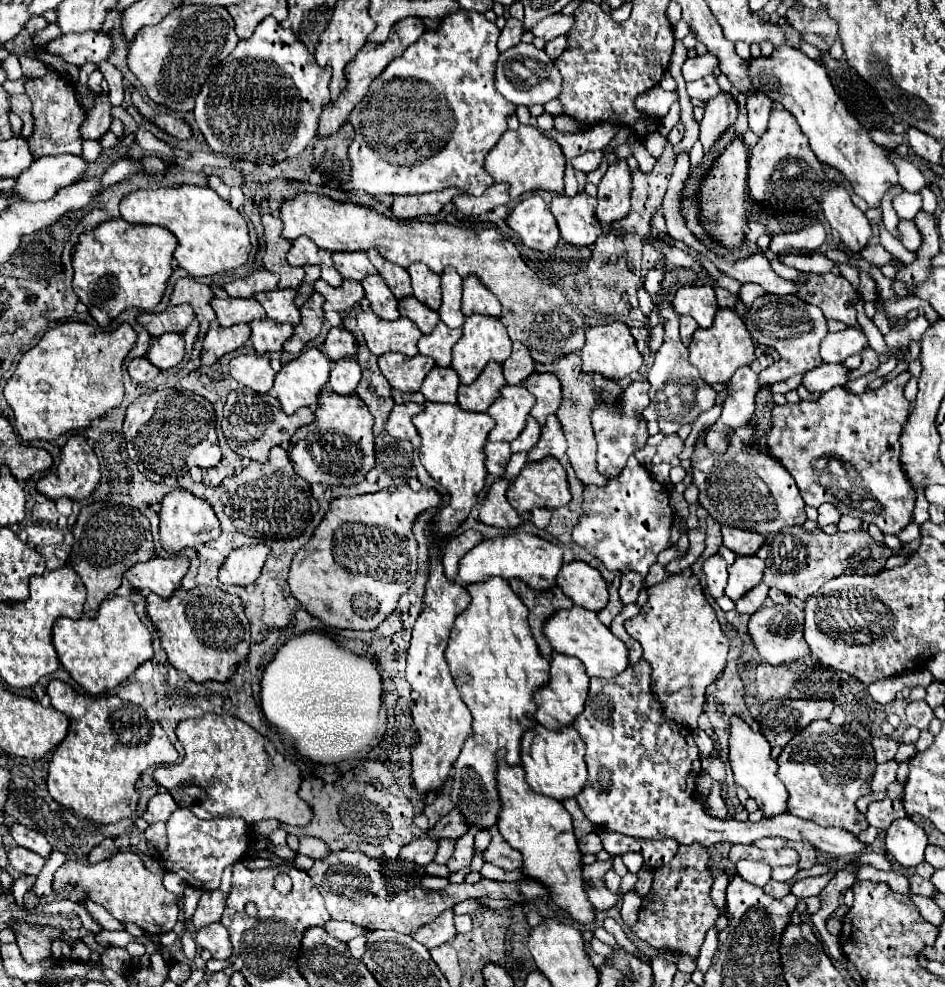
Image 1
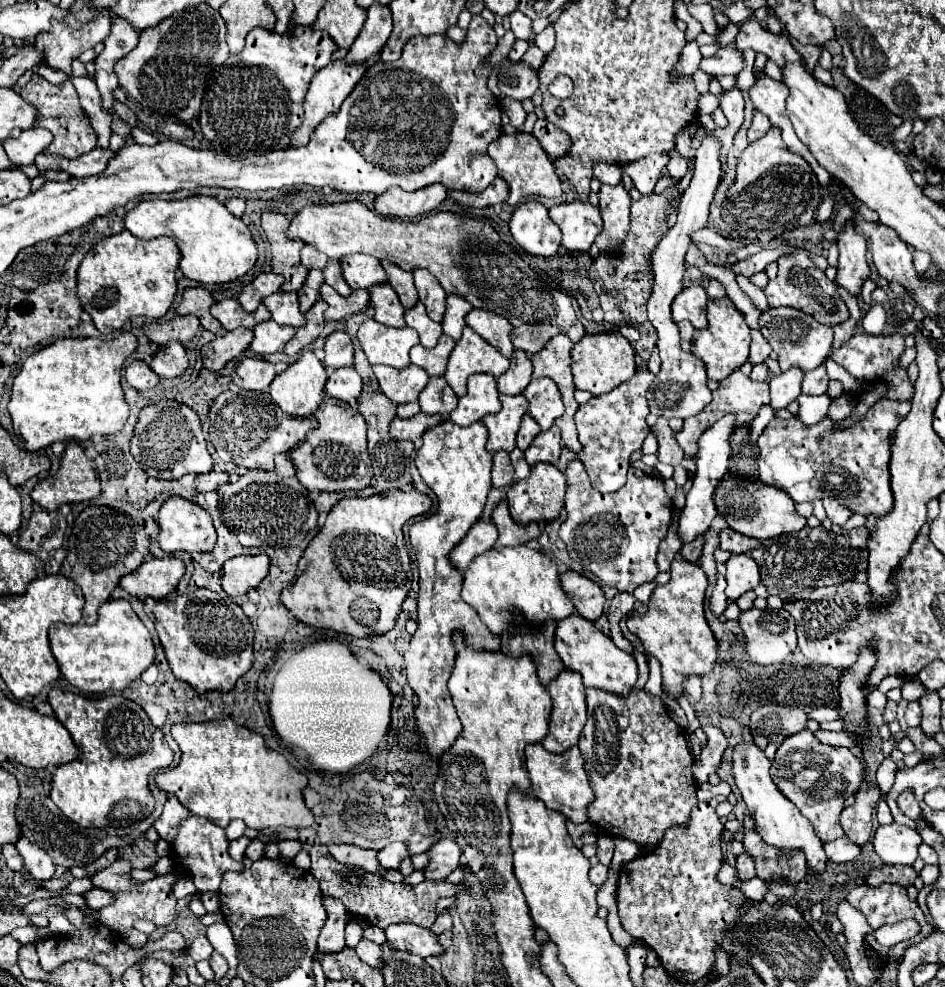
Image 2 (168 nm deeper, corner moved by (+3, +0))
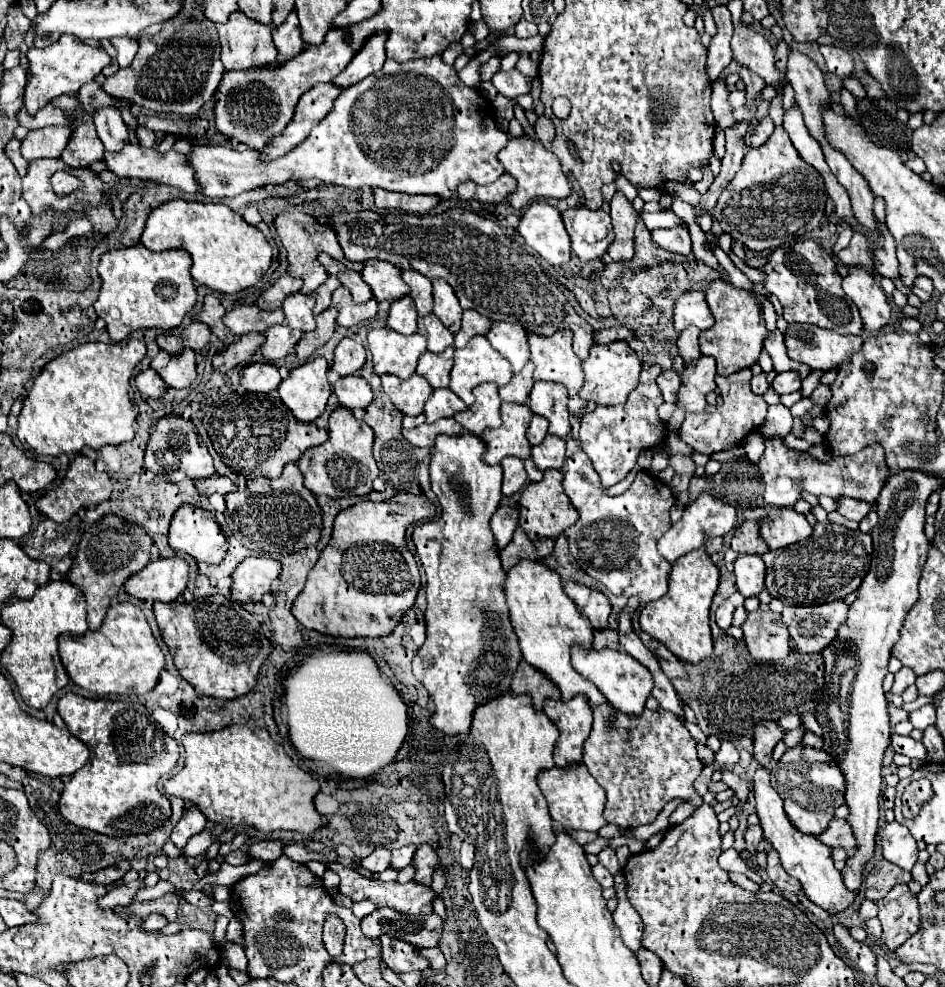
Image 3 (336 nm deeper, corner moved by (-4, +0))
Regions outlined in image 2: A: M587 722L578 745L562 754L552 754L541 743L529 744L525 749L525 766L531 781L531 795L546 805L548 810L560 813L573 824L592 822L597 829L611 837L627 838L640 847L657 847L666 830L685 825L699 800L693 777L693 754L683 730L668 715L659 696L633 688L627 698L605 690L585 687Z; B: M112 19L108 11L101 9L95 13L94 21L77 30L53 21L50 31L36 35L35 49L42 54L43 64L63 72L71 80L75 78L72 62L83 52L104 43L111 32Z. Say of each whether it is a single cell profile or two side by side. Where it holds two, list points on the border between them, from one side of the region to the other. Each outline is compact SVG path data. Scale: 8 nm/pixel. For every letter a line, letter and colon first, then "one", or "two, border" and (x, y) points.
A: two, border (578, 745), (583, 759), (583, 769), (594, 794), (586, 810), (589, 820)
B: one

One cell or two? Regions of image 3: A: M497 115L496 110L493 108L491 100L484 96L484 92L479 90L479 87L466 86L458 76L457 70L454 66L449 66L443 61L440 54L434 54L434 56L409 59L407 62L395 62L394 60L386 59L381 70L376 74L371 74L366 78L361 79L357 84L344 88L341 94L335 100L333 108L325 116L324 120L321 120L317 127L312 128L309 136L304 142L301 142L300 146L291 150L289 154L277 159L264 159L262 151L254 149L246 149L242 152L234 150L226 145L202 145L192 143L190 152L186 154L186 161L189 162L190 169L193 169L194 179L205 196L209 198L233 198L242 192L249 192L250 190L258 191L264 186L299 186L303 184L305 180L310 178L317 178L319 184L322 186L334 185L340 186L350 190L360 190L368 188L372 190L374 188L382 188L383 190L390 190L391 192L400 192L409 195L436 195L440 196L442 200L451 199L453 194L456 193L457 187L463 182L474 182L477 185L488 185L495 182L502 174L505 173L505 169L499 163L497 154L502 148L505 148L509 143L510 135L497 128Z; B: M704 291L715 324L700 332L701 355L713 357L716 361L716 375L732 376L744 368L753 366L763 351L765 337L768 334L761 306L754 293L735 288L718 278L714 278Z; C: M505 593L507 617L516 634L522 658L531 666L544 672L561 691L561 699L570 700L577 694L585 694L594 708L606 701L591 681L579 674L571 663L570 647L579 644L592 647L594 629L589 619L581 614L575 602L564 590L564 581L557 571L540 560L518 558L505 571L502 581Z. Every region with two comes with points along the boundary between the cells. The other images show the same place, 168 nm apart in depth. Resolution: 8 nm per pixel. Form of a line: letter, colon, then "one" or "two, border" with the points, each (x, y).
A: one
B: one
C: one

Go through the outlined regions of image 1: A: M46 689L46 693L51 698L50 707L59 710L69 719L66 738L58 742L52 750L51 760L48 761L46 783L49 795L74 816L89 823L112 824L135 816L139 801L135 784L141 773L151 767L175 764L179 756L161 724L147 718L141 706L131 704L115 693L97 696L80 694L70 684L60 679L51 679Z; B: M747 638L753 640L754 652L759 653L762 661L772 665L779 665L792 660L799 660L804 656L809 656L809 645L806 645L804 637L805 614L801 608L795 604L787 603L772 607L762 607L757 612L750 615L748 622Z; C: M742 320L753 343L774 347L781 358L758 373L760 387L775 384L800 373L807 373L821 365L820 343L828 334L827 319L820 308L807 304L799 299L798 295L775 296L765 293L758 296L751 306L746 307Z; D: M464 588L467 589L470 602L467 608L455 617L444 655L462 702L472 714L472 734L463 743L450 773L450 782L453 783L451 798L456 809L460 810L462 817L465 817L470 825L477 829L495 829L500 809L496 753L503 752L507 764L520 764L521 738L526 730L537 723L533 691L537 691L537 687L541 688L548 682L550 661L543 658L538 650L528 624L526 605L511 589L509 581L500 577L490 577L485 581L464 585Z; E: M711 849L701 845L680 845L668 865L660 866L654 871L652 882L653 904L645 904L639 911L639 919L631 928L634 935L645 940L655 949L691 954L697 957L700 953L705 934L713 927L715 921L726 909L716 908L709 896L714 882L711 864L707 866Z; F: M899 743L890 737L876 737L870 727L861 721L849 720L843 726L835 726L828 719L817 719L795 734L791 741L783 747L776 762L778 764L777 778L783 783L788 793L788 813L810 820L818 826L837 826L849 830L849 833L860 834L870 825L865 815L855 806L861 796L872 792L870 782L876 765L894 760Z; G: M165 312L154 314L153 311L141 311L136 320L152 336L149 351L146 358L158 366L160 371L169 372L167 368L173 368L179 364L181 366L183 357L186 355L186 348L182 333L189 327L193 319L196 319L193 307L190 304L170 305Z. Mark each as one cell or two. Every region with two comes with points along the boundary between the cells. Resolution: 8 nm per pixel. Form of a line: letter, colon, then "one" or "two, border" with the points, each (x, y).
A: one
B: one
C: one
D: one
E: one
F: two, border (875, 736), (871, 740), (871, 744), (876, 764)
G: two, border (181, 333), (165, 332), (160, 336), (152, 337)

